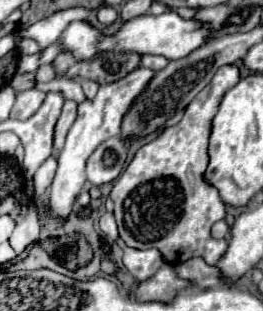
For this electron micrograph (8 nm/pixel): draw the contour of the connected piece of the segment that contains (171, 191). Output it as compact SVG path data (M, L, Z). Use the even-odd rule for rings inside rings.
M235 65L221 67L211 83L185 107L183 119L175 127L163 129L155 141L143 145L127 169L117 177L111 199L119 227L119 237L133 249L159 249L169 265L185 263L193 257L205 259L207 265L217 265L227 253L225 239L213 239L213 223L227 217L225 203L215 187L203 181L207 167L207 141L211 117L217 113L219 101L227 89L239 81Z

